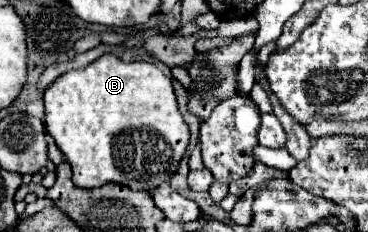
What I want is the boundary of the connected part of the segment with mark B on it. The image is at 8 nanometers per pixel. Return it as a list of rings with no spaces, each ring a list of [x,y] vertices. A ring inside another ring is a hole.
[[[103,54],[101,58],[97,58],[95,62],[91,62],[85,68],[79,70],[71,70],[71,72],[63,72],[47,90],[45,90],[45,128],[47,132],[53,136],[53,140],[57,142],[59,150],[65,154],[65,160],[71,164],[73,170],[73,182],[79,188],[99,188],[107,182],[117,182],[123,186],[129,186],[133,190],[149,190],[155,186],[161,186],[163,182],[169,182],[171,174],[177,172],[179,160],[185,154],[185,148],[189,144],[189,128],[183,122],[179,108],[177,108],[177,100],[175,100],[175,92],[171,86],[171,78],[167,78],[155,64],[151,62],[123,62],[121,58],[117,58],[115,54]]]

